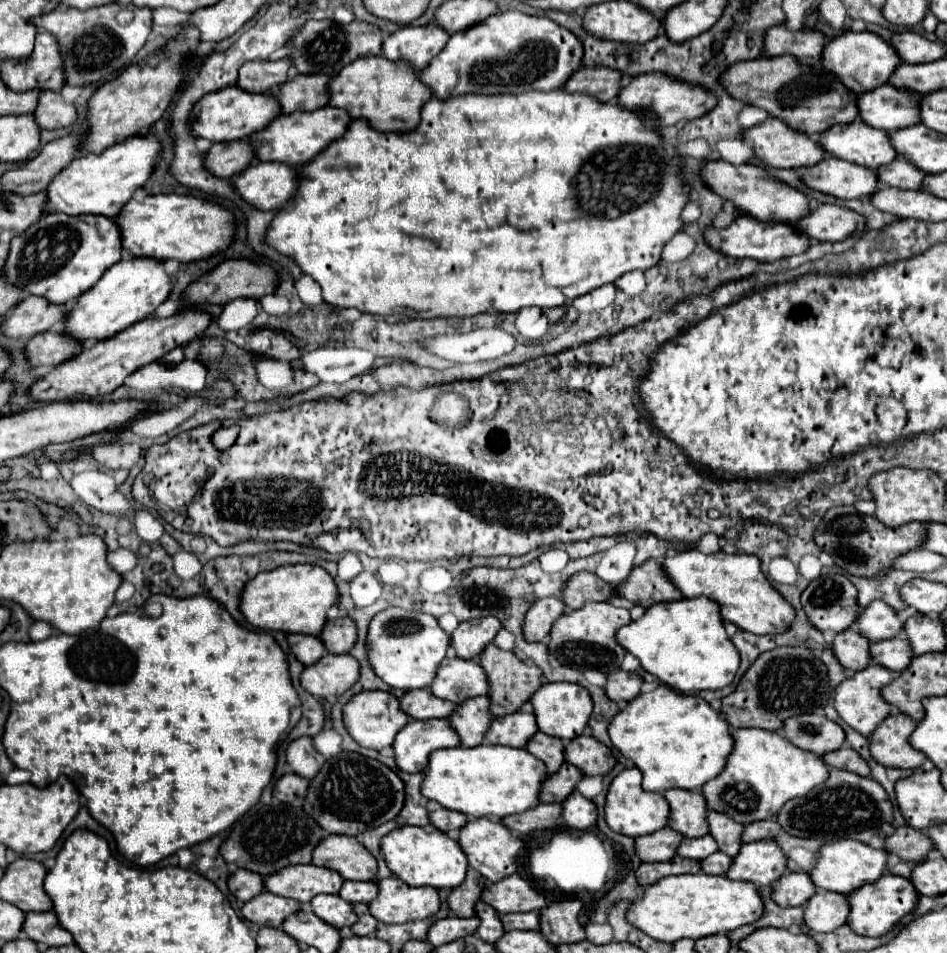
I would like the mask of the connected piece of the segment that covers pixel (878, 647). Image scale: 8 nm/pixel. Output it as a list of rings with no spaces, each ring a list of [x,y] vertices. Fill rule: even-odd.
[[[893,637],[887,641],[871,643],[869,657],[873,665],[883,665],[889,671],[903,671],[913,659],[913,651],[905,637]]]

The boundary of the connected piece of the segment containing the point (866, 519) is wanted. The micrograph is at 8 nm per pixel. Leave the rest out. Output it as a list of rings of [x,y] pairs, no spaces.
[[[851,505],[829,509],[821,523],[815,529],[815,543],[821,551],[829,553],[837,567],[845,569],[849,575],[857,577],[877,577],[877,573],[887,571],[891,561],[911,549],[917,549],[923,543],[925,525],[923,523],[907,523],[901,527],[887,527],[873,515],[861,515]]]

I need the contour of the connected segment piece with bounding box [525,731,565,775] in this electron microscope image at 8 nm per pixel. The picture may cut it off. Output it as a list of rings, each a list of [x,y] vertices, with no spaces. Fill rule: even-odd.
[[[535,733],[529,741],[527,741],[527,747],[525,747],[531,755],[535,755],[537,759],[541,759],[547,767],[547,775],[553,775],[559,771],[559,767],[563,765],[563,741],[559,737],[551,737],[551,735],[545,735],[545,733]]]

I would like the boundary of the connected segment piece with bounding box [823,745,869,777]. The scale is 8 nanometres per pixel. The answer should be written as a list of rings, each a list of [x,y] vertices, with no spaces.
[[[847,745],[831,751],[831,753],[825,753],[823,755],[823,761],[827,761],[829,767],[837,767],[837,769],[847,769],[847,771],[853,771],[857,775],[863,775],[863,777],[869,777],[869,765],[859,757],[857,751],[849,749]]]

